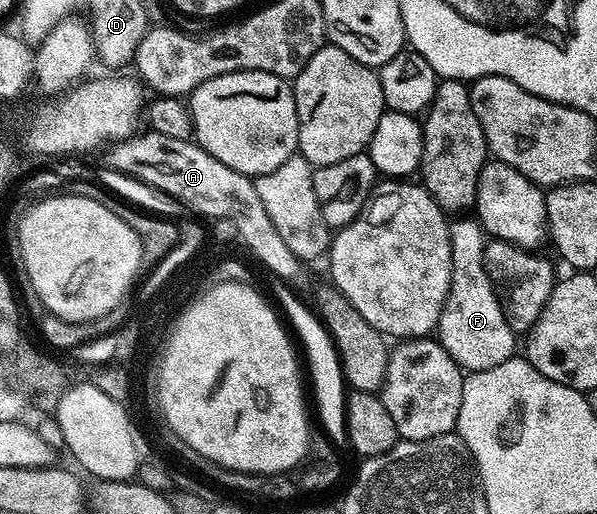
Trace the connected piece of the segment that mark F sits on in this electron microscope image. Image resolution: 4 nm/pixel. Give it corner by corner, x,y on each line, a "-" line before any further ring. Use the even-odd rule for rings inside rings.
459,217
450,224
451,229
451,280
445,305
441,309
437,338
464,372
493,369
501,361
509,361
516,354
517,332
511,328
507,314
499,303
499,292
491,283
483,264
488,245
483,226
478,218
-
471,218
471,219
467,219

